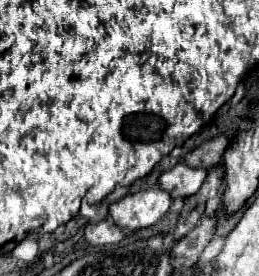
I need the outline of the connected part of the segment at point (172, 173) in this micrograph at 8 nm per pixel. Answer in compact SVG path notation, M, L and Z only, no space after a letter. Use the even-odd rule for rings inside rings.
M176 164L172 170L160 174L158 184L162 190L170 192L172 198L188 198L198 192L206 178L204 168L190 168L186 164Z

